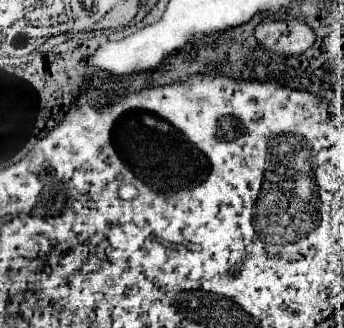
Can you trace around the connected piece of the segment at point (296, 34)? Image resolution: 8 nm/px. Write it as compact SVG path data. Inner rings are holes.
M265 17L255 29L255 37L267 51L279 55L305 53L315 41L313 27L299 21L297 17L291 19Z

